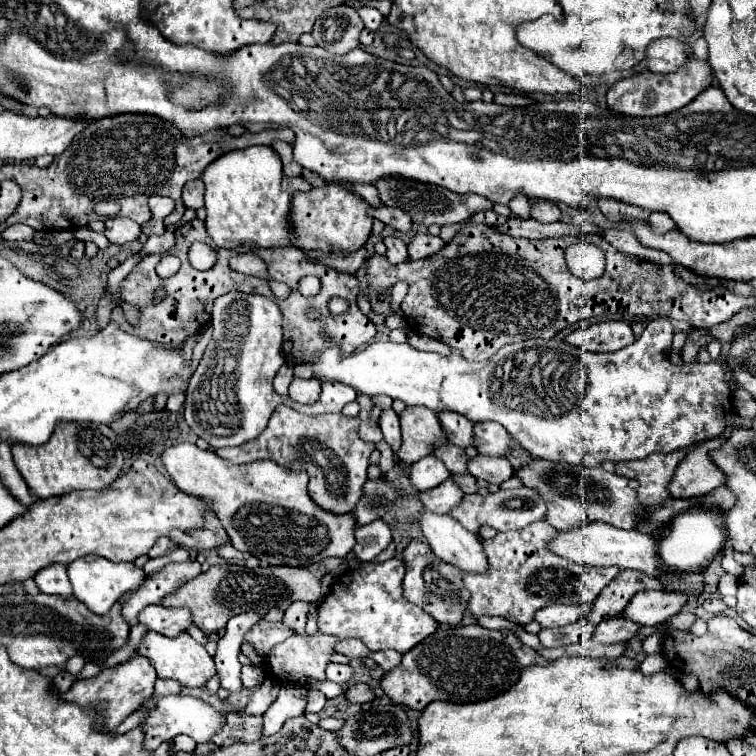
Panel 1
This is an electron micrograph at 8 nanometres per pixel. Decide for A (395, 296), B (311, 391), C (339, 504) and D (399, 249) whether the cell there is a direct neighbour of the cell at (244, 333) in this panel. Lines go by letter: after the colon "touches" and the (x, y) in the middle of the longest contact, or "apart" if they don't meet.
A: apart
B: touches (308, 403)
C: touches (268, 421)
D: apart

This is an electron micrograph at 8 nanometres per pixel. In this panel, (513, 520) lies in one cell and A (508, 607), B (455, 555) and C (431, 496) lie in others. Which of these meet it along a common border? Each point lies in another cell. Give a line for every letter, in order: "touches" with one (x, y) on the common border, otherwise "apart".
A: touches (521, 528)
B: touches (461, 524)
C: touches (456, 504)

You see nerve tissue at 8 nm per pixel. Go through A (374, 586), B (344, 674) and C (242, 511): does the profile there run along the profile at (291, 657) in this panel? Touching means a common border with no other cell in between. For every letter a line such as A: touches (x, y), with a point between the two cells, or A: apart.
A: touches (329, 635)
B: touches (324, 671)
C: apart

